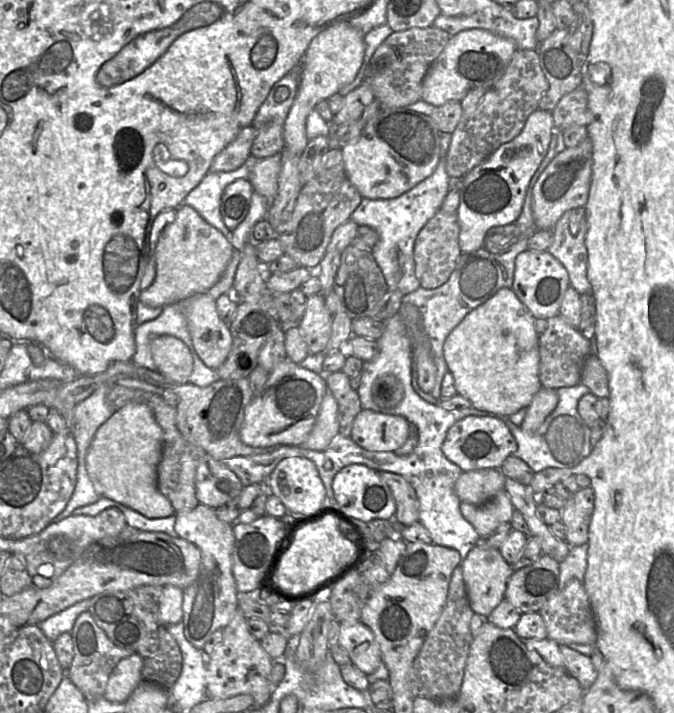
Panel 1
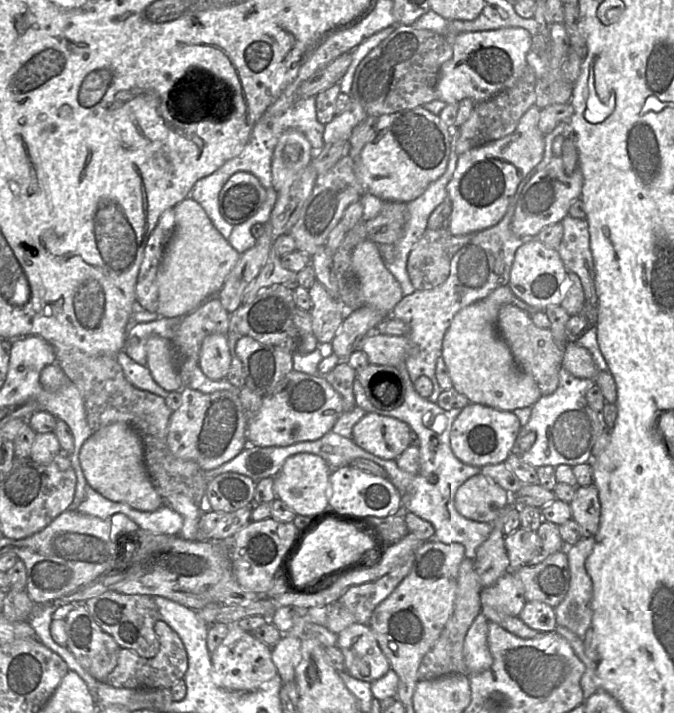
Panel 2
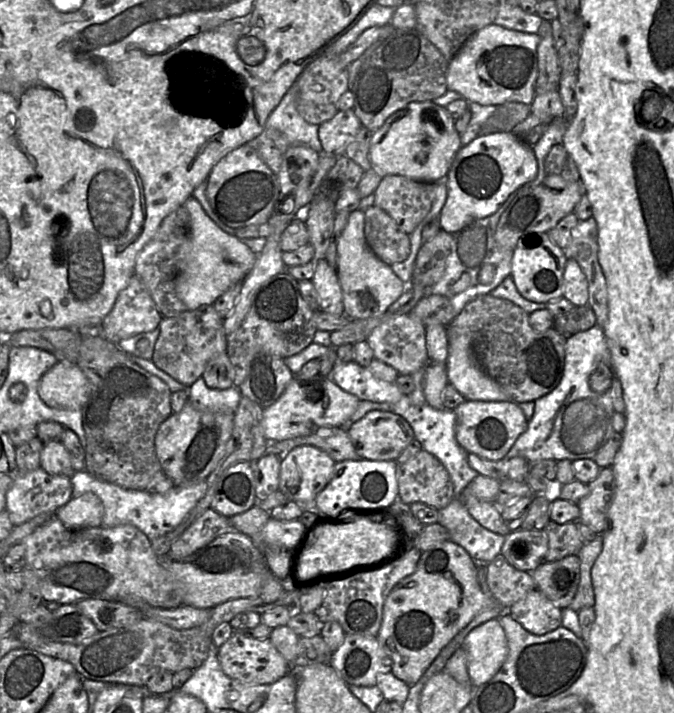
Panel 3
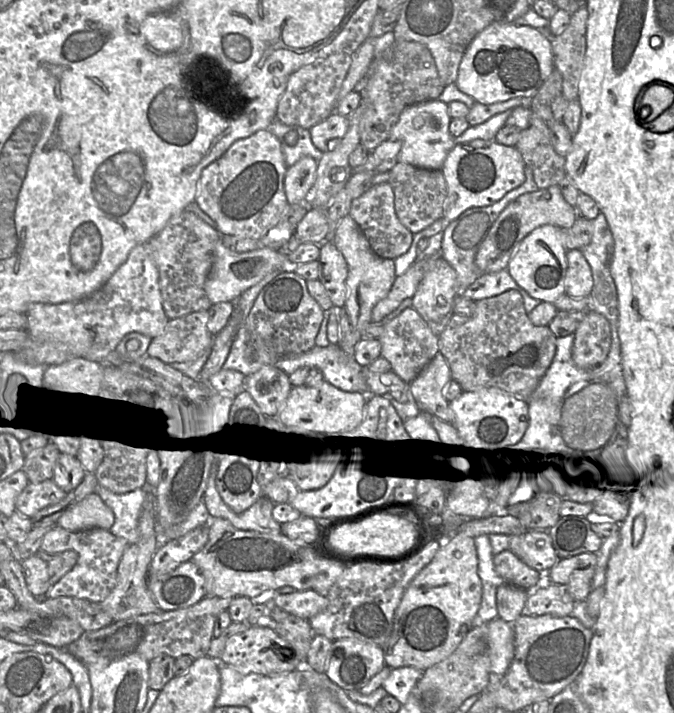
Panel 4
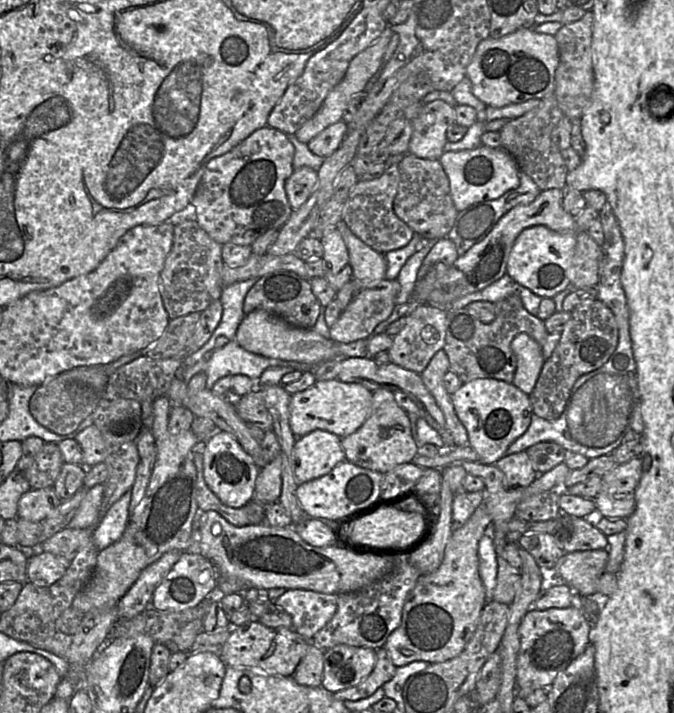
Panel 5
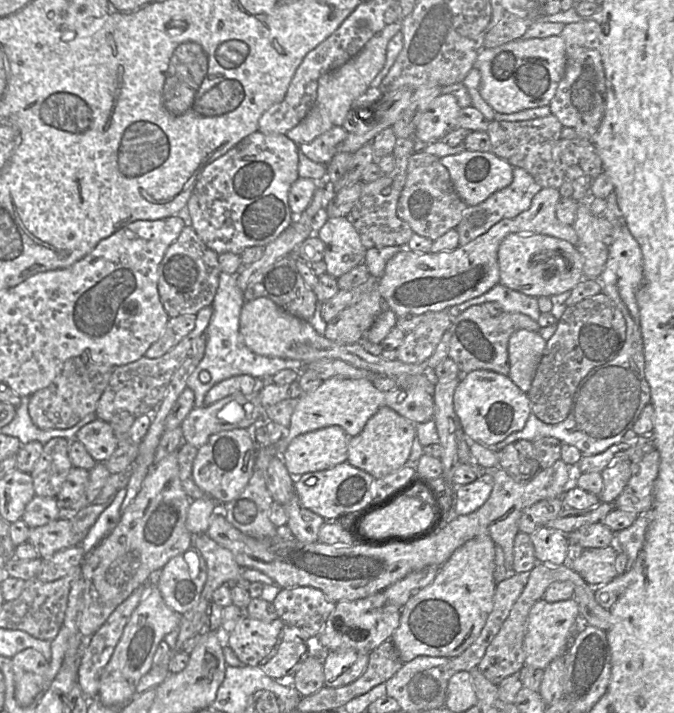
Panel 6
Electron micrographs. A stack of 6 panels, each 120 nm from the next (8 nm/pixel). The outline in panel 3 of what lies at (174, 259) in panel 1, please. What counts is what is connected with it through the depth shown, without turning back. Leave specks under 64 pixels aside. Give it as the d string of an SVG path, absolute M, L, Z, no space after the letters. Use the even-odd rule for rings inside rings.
M189 197L183 207L190 216L190 232L176 256L175 291L188 311L212 305L229 288L242 282L252 270L257 255L237 237L222 231L194 197Z

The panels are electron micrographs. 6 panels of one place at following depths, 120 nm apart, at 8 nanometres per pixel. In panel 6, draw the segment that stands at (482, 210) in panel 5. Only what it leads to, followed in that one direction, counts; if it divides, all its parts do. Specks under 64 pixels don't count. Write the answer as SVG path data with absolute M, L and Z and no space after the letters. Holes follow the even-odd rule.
M514 167L512 182L507 187L493 193L477 205L466 207L460 222L455 227L459 235L459 245L465 245L474 240L501 219L513 218L528 209L534 195L541 189L542 187L527 171Z

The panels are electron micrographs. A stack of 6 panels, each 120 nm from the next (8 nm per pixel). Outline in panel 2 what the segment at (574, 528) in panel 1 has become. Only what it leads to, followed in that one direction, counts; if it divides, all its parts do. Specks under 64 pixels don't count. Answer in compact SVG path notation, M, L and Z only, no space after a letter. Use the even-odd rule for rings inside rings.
M596 486L577 487L569 505L572 519L581 527L583 537L594 537L600 524L600 501Z

